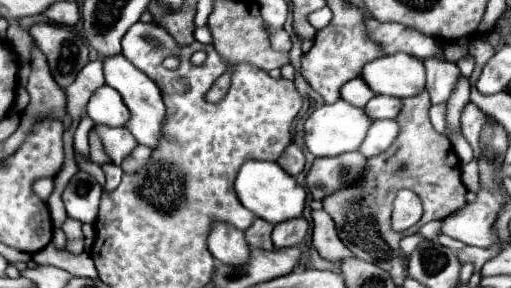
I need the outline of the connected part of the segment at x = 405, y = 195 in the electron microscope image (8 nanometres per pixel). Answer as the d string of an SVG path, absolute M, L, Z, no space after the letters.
M402 190L398 192L396 200L394 200L394 208L392 208L392 228L398 228L398 214L422 214L422 202L418 200L418 196L410 190Z

